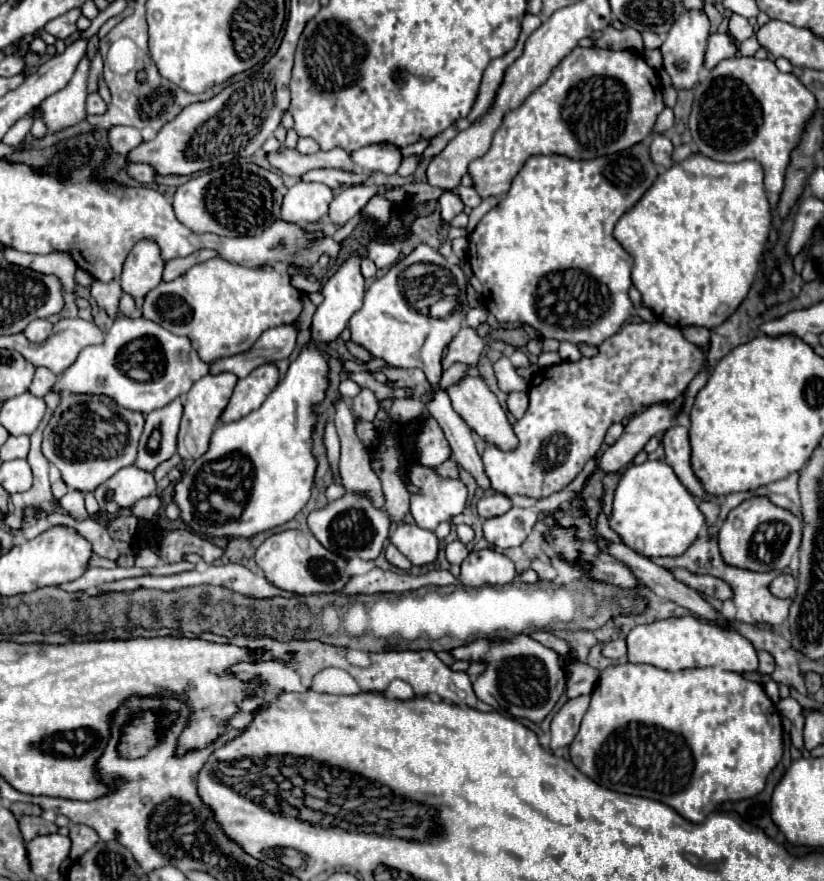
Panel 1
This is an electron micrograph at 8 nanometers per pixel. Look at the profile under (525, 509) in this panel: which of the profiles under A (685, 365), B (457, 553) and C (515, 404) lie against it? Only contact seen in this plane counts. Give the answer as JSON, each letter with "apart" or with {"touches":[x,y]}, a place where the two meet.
{"A":{"touches":[558,491]},"B":"apart","C":"apart"}

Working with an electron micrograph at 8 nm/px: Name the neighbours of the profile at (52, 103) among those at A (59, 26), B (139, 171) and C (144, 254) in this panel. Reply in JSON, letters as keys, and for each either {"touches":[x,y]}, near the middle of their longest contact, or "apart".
{"A":"apart","B":"apart","C":"apart"}

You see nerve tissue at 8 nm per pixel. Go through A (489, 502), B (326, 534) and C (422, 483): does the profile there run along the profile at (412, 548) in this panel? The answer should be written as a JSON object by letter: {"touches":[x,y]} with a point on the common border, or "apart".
{"A":"apart","B":{"touches":[389,534]},"C":{"touches":[423,527]}}

